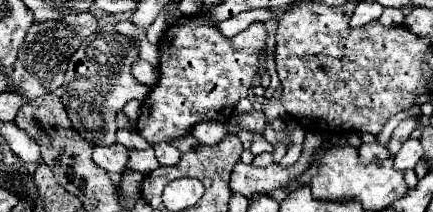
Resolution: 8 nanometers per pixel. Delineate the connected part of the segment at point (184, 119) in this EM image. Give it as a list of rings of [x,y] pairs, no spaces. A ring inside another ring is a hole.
[[[185,17],[181,19],[181,25],[169,27],[159,41],[161,79],[141,105],[141,115],[137,121],[139,135],[145,137],[145,141],[153,147],[157,143],[169,143],[173,139],[189,135],[191,129],[201,121],[229,121],[237,101],[247,97],[251,89],[251,83],[259,71],[259,57],[265,41],[265,23],[253,23],[233,39],[223,37],[213,25],[205,25],[203,21],[195,21],[193,17]]]

